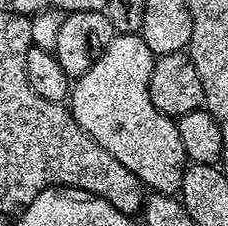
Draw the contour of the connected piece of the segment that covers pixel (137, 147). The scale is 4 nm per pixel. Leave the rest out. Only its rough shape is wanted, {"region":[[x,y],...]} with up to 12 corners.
{"region":[[114,34],[76,76],[81,128],[150,192],[180,192],[176,122],[151,105],[154,58]]}

